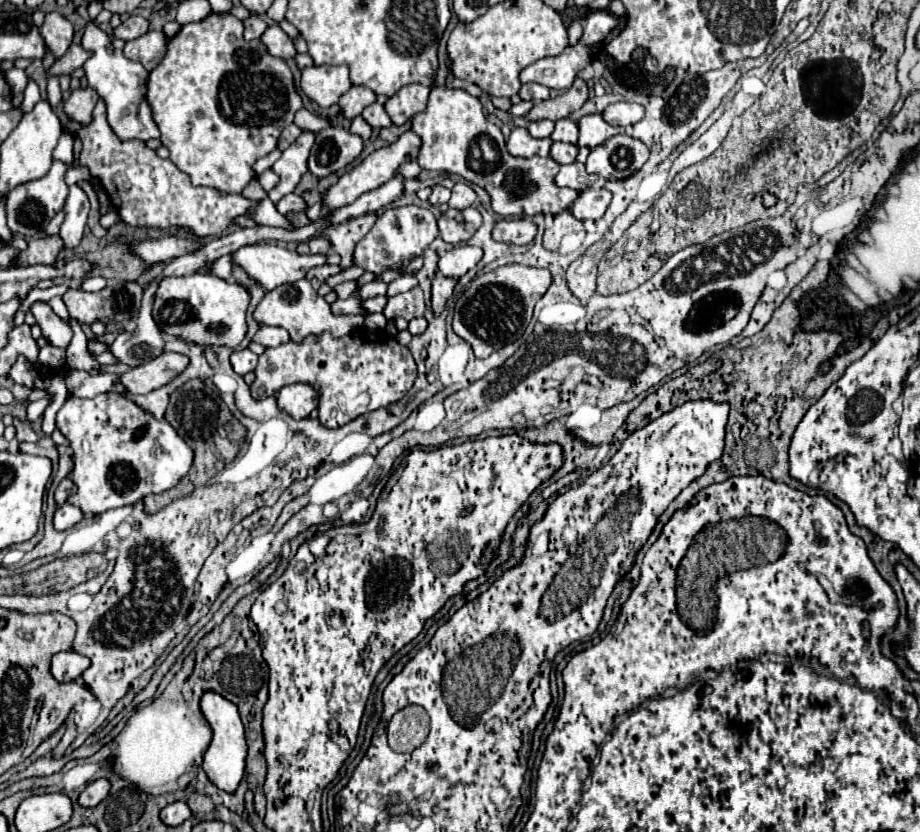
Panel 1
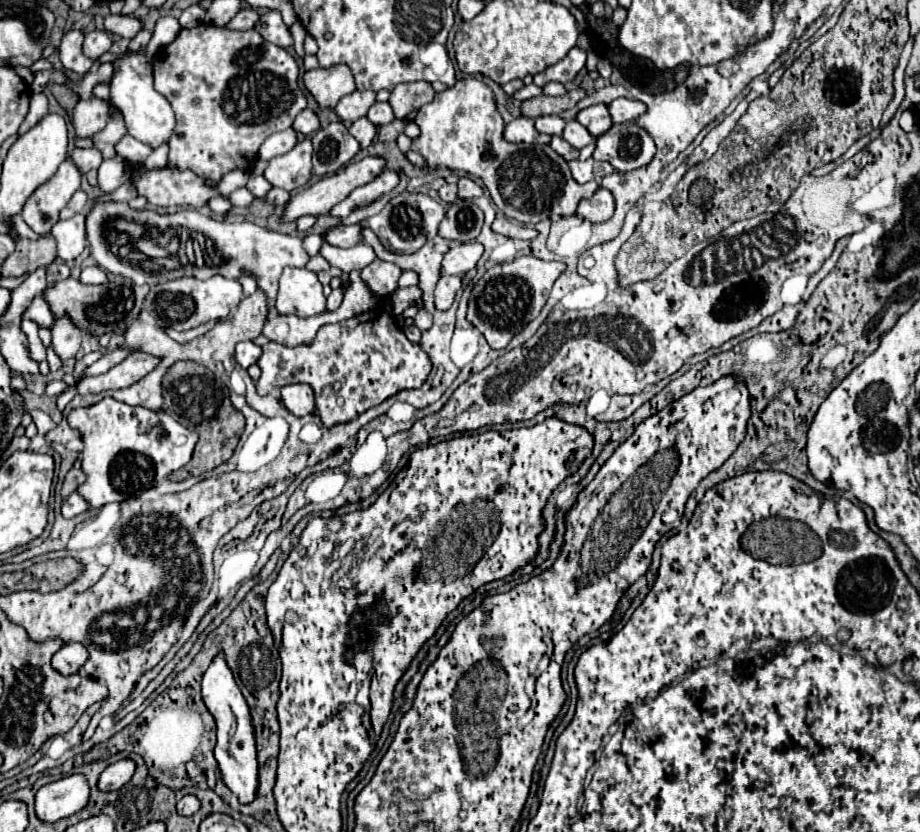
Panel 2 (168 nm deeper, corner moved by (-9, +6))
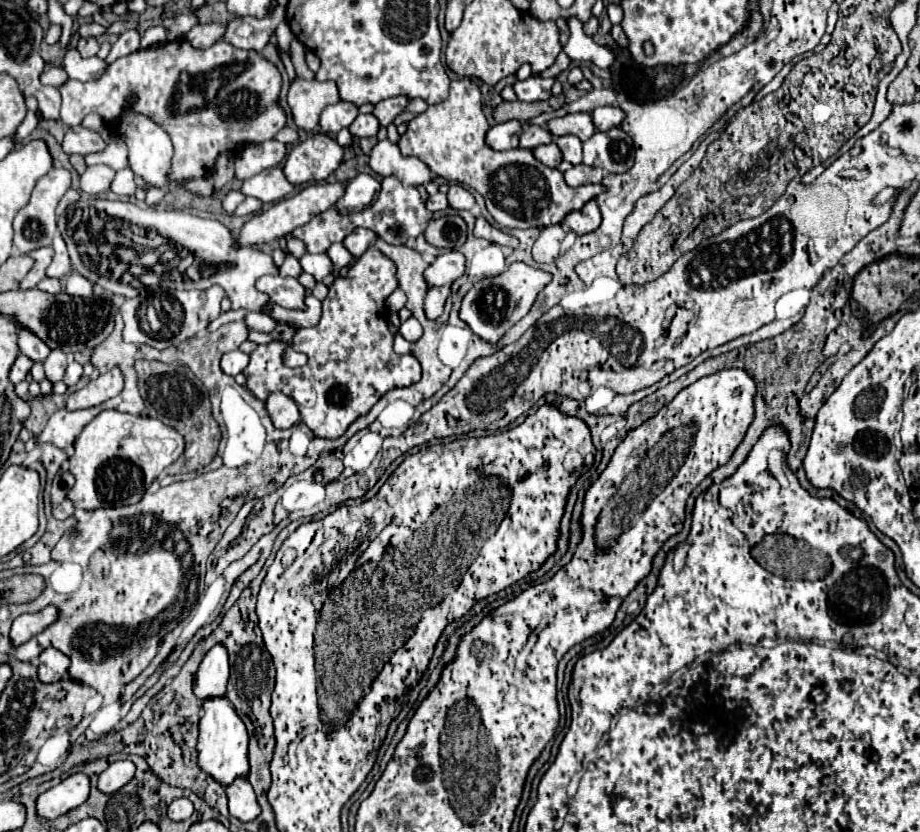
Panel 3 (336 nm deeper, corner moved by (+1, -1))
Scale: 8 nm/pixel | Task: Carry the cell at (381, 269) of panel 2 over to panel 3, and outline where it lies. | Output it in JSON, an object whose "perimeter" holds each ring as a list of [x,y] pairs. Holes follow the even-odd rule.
{"perimeter":[[[369,247],[369,249],[365,251],[365,255],[359,257],[355,265],[351,265],[347,277],[337,277],[337,279],[335,279],[333,287],[329,289],[329,295],[327,295],[325,301],[323,301],[323,315],[321,315],[321,321],[319,321],[315,327],[299,329],[299,331],[293,335],[291,347],[297,349],[297,351],[301,351],[301,353],[305,353],[305,355],[309,357],[309,363],[307,363],[305,367],[289,369],[289,367],[283,363],[283,359],[281,359],[283,349],[287,347],[283,341],[271,341],[271,343],[267,343],[267,345],[257,345],[257,349],[249,355],[251,361],[249,361],[249,365],[247,365],[247,373],[243,373],[243,375],[247,377],[247,389],[249,389],[257,399],[261,399],[261,401],[265,401],[273,391],[281,391],[281,393],[289,395],[289,397],[297,403],[303,423],[305,423],[305,425],[315,433],[315,437],[337,439],[337,437],[341,437],[341,435],[347,431],[347,427],[349,427],[357,417],[369,413],[369,409],[371,409],[371,407],[373,407],[373,405],[375,405],[375,403],[377,403],[377,401],[379,401],[387,391],[391,391],[391,389],[395,389],[395,387],[409,387],[409,385],[417,383],[417,381],[421,379],[421,365],[419,365],[419,361],[417,361],[413,355],[397,355],[397,353],[393,351],[393,339],[395,339],[395,335],[391,333],[391,329],[389,329],[389,325],[387,325],[387,315],[385,315],[385,313],[388,313],[387,308],[384,308],[386,298],[389,296],[389,293],[393,293],[393,291],[399,287],[399,281],[397,281],[395,271],[397,271],[397,267],[393,265],[393,261],[389,261],[389,257],[385,257],[385,255],[383,255],[379,249],[375,249],[375,247]]]}

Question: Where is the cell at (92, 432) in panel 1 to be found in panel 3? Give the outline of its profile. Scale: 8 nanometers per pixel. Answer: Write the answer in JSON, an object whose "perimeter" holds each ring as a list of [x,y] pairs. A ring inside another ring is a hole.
{"perimeter":[[[101,411],[75,439],[75,453],[69,457],[69,471],[75,477],[75,485],[69,491],[69,499],[77,509],[99,509],[99,507],[123,507],[141,501],[145,489],[153,479],[171,463],[179,459],[185,449],[183,437],[169,425],[141,415],[129,415],[119,411]]]}

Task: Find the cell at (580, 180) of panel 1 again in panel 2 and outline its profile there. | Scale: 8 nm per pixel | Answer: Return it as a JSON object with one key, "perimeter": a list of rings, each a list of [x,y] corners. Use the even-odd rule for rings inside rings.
{"perimeter":[[[589,158],[589,160],[571,160],[569,162],[569,168],[571,168],[571,174],[573,178],[579,182],[579,184],[585,184],[589,180],[595,180],[597,174],[595,174],[595,160]]]}

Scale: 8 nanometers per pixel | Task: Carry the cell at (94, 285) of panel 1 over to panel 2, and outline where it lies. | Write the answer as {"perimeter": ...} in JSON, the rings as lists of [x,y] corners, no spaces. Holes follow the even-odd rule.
{"perimeter":[[[87,266],[87,268],[83,268],[79,280],[83,284],[103,284],[103,282],[107,282],[107,274],[99,266]]]}

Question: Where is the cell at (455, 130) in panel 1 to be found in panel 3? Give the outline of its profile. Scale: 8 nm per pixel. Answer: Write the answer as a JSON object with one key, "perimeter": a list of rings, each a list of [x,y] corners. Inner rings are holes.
{"perimeter":[[[455,79],[455,81],[451,81],[449,97],[443,103],[429,105],[425,113],[421,113],[413,121],[409,121],[407,131],[401,135],[397,145],[399,145],[403,155],[421,159],[439,177],[443,177],[447,181],[457,181],[457,183],[469,185],[471,189],[479,191],[483,195],[483,199],[487,201],[489,213],[493,215],[493,219],[501,227],[529,229],[529,227],[537,227],[541,221],[543,221],[543,225],[561,223],[567,213],[579,211],[587,201],[591,201],[601,191],[605,191],[605,185],[591,185],[591,183],[581,185],[581,187],[569,187],[563,181],[561,171],[549,169],[547,165],[541,165],[541,161],[537,161],[529,149],[517,147],[517,149],[509,149],[509,151],[495,151],[495,149],[487,147],[485,136],[488,130],[489,125],[485,115],[483,115],[483,103],[481,103],[479,87],[471,79]]]}

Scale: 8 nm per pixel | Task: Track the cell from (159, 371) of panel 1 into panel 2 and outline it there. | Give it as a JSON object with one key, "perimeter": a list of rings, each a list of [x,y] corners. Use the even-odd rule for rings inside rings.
{"perimeter":[[[135,352],[135,354],[127,356],[121,364],[117,364],[115,368],[111,368],[109,372],[101,374],[101,376],[83,378],[83,382],[77,382],[75,388],[77,388],[79,394],[89,394],[89,392],[91,394],[99,394],[99,392],[127,388],[127,386],[139,382],[151,370],[155,370],[157,364],[159,364],[157,356]]]}

